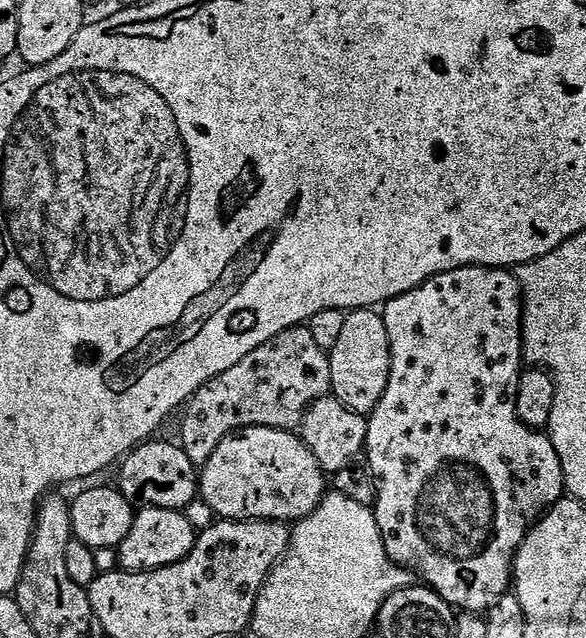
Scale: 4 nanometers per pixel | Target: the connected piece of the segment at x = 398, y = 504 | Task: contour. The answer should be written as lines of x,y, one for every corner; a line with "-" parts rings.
466,266
457,268
453,272
441,272
435,274
424,286
413,288
401,296
397,296
392,302
386,303
382,307
381,313
385,320
385,328
389,332
389,344
391,345
391,371
389,372
389,384
385,388
385,396
377,404
377,408
372,410
367,418
367,444
365,447
365,457
371,464
371,471
375,473
375,519
381,528
381,536
385,540
385,552
391,557
392,562
406,568
408,571
420,574
422,581
426,583
435,593
440,594
444,600
459,612
486,612
490,606
497,604
509,593
513,586
513,571
515,568
515,552
523,547
523,541
527,538
527,531
532,525
539,521
541,515
548,508
555,505
560,498
564,497
565,487
563,485
563,469
561,460
557,456
557,448
551,443
550,437
546,433
538,430
530,430
517,416
517,388
519,387
519,378
525,369
523,361
523,290
519,287
519,279
510,269
500,268
498,266

